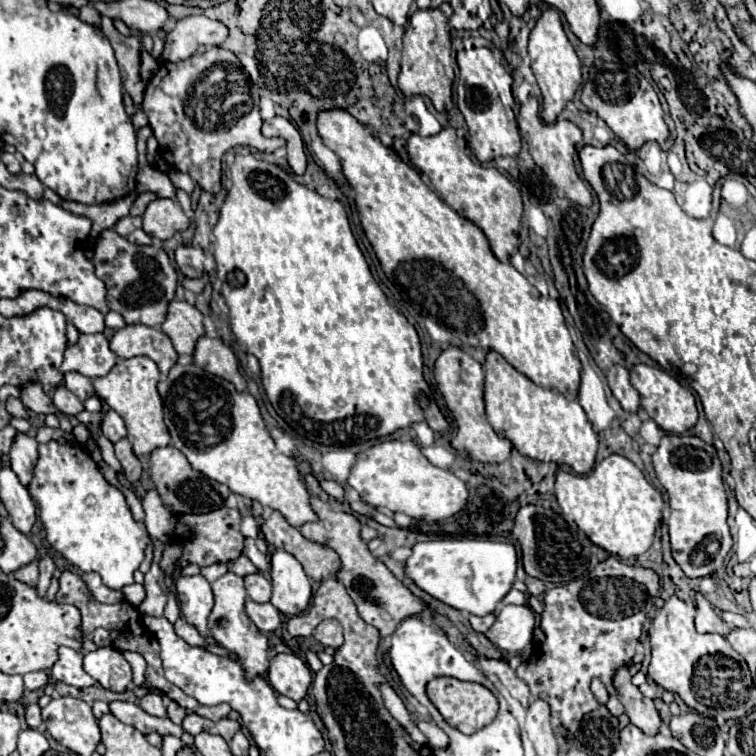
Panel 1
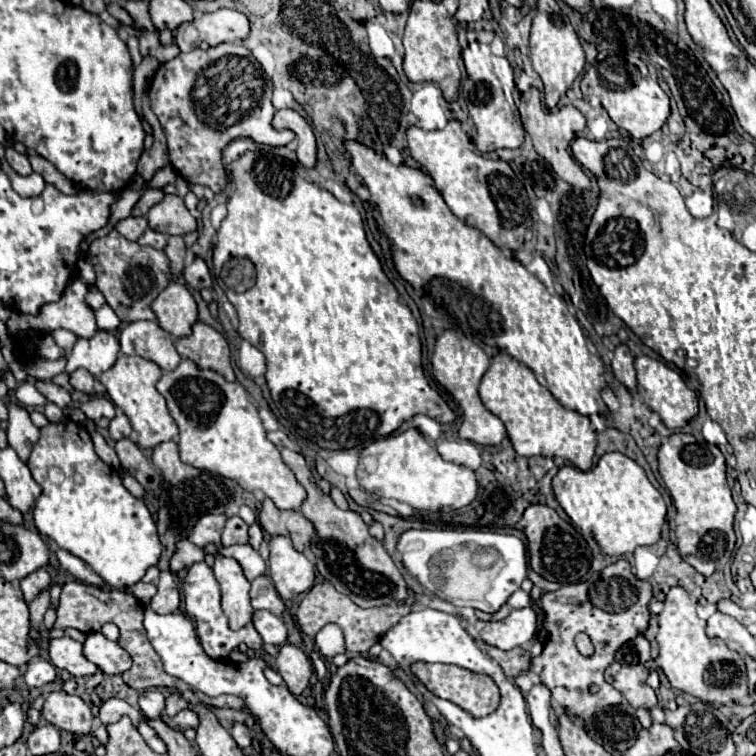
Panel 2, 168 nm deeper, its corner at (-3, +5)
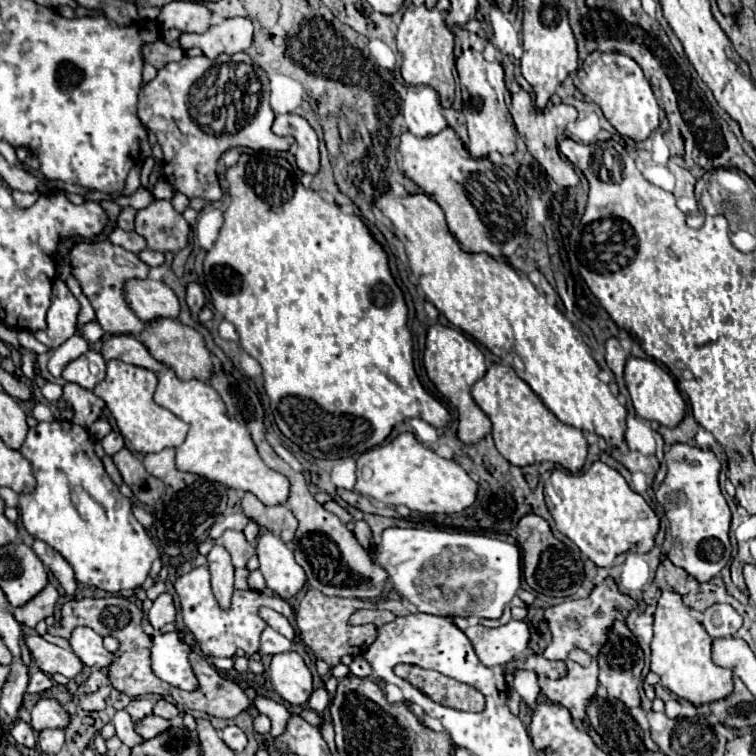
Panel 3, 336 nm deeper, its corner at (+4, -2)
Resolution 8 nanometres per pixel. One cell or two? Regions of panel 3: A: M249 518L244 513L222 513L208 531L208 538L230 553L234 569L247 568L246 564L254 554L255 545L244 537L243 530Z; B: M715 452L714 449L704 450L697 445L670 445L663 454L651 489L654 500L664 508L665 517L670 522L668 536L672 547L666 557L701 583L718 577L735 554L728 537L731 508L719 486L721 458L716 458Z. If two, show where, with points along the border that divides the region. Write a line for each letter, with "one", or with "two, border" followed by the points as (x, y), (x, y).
A: two, border (242, 531), (226, 529), (212, 540)
B: one

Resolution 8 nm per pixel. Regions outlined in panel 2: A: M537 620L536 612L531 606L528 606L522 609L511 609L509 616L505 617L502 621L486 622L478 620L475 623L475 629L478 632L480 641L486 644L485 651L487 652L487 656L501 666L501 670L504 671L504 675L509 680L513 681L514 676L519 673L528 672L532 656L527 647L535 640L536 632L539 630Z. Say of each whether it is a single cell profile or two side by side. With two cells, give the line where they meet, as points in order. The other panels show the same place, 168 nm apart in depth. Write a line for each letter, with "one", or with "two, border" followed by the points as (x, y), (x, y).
A: two, border (486, 644), (490, 643), (502, 649), (509, 649), (515, 646), (526, 648)

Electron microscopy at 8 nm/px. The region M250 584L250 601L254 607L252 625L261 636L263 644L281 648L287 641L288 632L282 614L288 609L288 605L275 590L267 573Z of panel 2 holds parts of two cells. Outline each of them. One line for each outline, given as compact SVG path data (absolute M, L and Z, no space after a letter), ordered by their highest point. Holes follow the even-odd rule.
M267 573L260 575L250 584L250 601L254 610L267 609L278 617L282 617L284 611L288 609L288 605L275 590L270 576Z
M267 609L254 610L252 625L261 636L263 644L281 648L287 641L288 632L282 617L278 617Z

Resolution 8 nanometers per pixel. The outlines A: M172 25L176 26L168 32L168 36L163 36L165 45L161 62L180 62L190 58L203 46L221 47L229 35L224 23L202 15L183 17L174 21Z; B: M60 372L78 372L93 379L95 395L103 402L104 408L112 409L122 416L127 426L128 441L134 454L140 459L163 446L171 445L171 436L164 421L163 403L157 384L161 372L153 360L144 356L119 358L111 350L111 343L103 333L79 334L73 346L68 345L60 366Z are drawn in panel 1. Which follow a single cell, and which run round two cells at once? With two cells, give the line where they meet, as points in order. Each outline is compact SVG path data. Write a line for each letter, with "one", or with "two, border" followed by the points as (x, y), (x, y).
A: one
B: two, border (119, 358), (106, 373), (93, 379)

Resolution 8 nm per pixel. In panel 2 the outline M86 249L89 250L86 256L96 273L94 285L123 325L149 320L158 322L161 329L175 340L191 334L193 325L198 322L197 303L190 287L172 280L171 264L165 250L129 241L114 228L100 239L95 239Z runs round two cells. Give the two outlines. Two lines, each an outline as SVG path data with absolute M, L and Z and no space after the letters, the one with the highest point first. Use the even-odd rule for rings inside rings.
M114 228L100 239L95 239L86 249L89 250L86 256L94 265L96 273L94 285L122 324L140 320L156 321L151 305L172 281L171 264L165 250L129 241Z
M172 280L151 305L156 322L175 340L188 337L198 322L198 307L190 290L190 287Z

